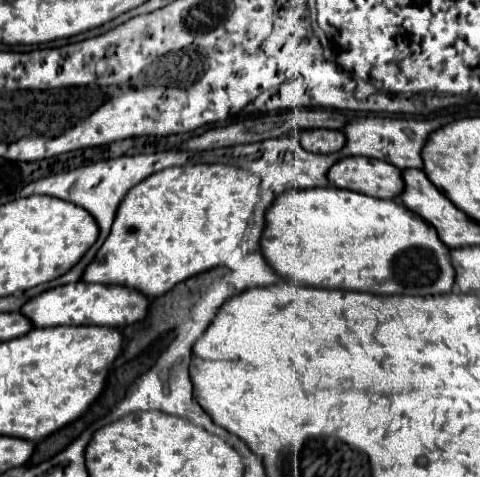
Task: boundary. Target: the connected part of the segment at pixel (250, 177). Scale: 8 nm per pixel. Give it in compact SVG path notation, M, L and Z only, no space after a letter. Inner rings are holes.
M199 163L167 167L165 171L153 173L125 195L123 203L117 209L111 233L93 263L85 269L83 281L125 285L141 291L147 297L159 297L193 275L199 275L213 267L226 267L225 261L235 249L241 249L251 243L251 237L247 237L247 229L254 216L253 210L259 203L259 195L259 177L235 165Z

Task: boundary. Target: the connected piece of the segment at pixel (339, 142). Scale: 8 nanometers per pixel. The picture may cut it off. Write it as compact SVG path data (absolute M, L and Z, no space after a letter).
M307 129L301 133L301 145L309 153L335 153L345 145L345 135L331 129Z

